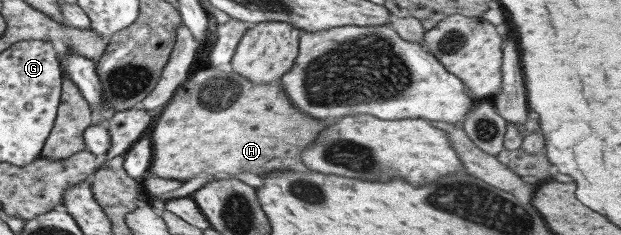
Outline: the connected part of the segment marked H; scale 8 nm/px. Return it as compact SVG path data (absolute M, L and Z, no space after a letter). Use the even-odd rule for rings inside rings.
M209 68L193 73L175 91L162 114L155 119L151 141L140 138L124 155L123 168L130 177L143 184L147 176L188 181L201 172L215 176L234 176L241 172L269 173L291 168L291 162L314 144L331 120L314 119L300 111L279 83L255 84L233 70Z

